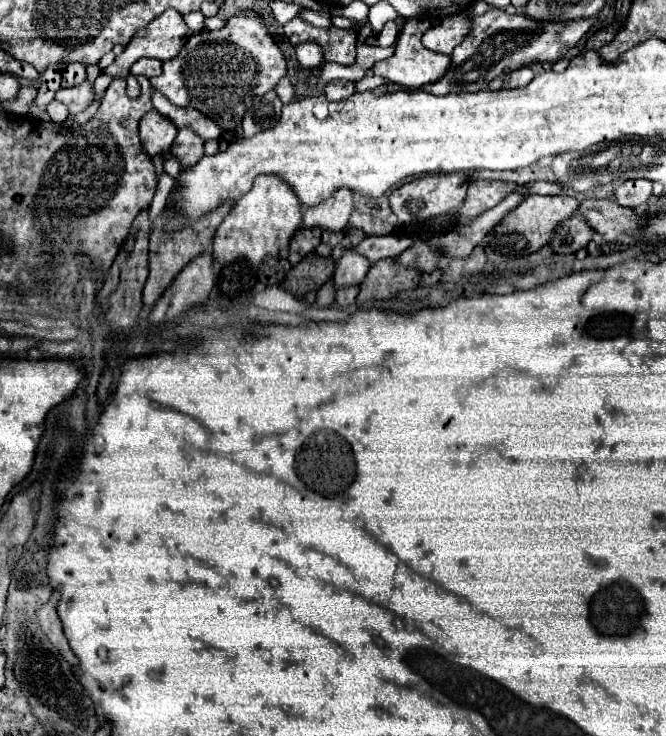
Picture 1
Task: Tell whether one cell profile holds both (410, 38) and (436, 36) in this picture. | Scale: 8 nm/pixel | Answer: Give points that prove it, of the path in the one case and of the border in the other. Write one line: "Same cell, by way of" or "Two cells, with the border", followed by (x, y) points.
Two cells, with the border (433, 23), (431, 28), (427, 29), (427, 31), (423, 34), (421, 38), (423, 46), (425, 46), (425, 49), (431, 50), (433, 53), (451, 55)

